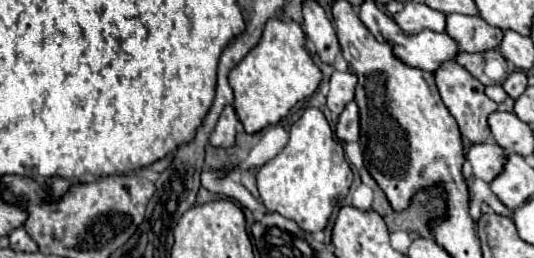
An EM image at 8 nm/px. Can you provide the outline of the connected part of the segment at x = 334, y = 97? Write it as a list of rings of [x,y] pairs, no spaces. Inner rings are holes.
[[[333,72],[331,74],[331,82],[329,82],[329,94],[327,94],[327,108],[333,114],[339,114],[347,102],[353,100],[353,92],[355,92],[355,74],[351,72]]]

